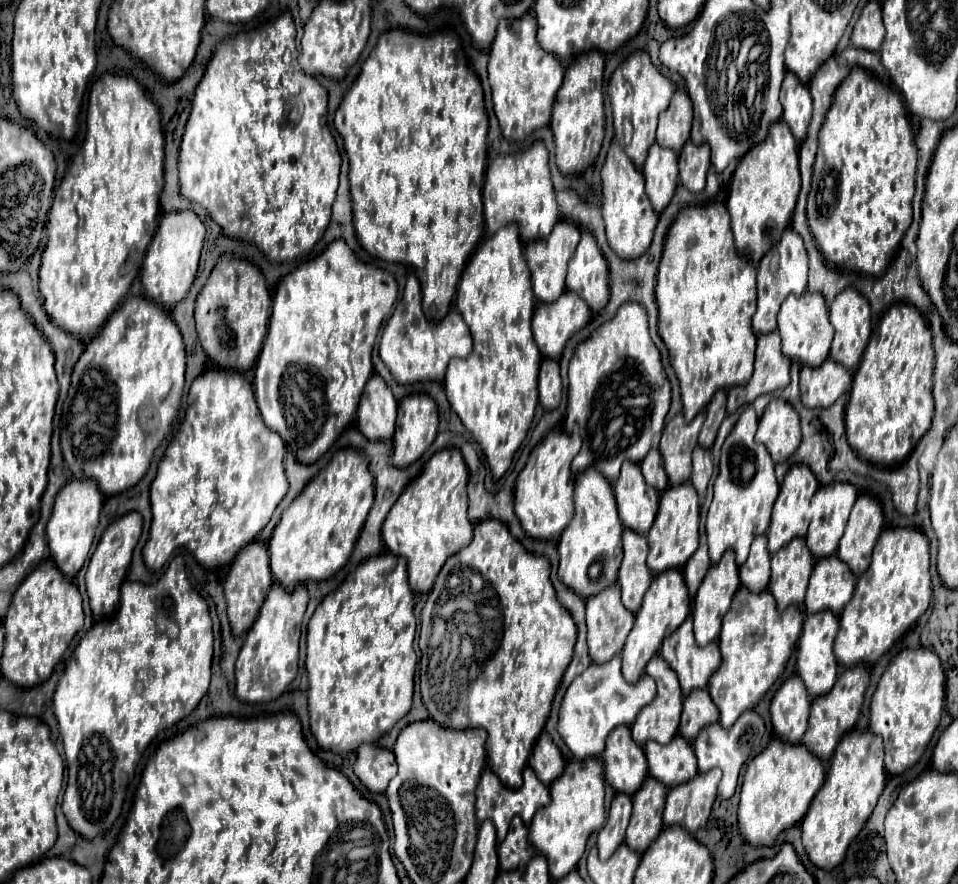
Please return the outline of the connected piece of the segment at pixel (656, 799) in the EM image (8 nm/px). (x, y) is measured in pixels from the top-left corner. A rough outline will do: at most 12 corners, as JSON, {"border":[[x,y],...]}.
{"border":[[667,788],[633,794],[625,844],[643,854],[663,830]]}

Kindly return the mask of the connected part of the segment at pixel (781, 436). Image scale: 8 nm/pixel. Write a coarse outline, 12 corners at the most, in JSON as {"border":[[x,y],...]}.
{"border":[[771,400],[757,442],[773,462],[787,462],[801,444],[801,424],[785,400]]}

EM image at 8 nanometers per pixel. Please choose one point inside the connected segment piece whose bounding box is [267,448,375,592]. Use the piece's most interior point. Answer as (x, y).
(315, 537)

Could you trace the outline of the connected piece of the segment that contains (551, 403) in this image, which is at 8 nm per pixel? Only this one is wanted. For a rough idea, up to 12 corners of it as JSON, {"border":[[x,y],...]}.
{"border":[[545,358],[539,370],[539,402],[555,410],[563,396],[559,362]]}

